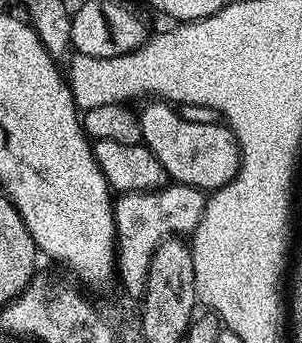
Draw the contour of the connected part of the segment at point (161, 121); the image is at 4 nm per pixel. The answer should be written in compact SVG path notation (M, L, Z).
M164 100L150 103L150 106L140 107L139 110L141 141L155 156L155 160L163 164L166 175L174 183L206 192L228 187L229 181L241 169L241 146L232 129L225 124L216 126L213 122L184 118L180 109Z

